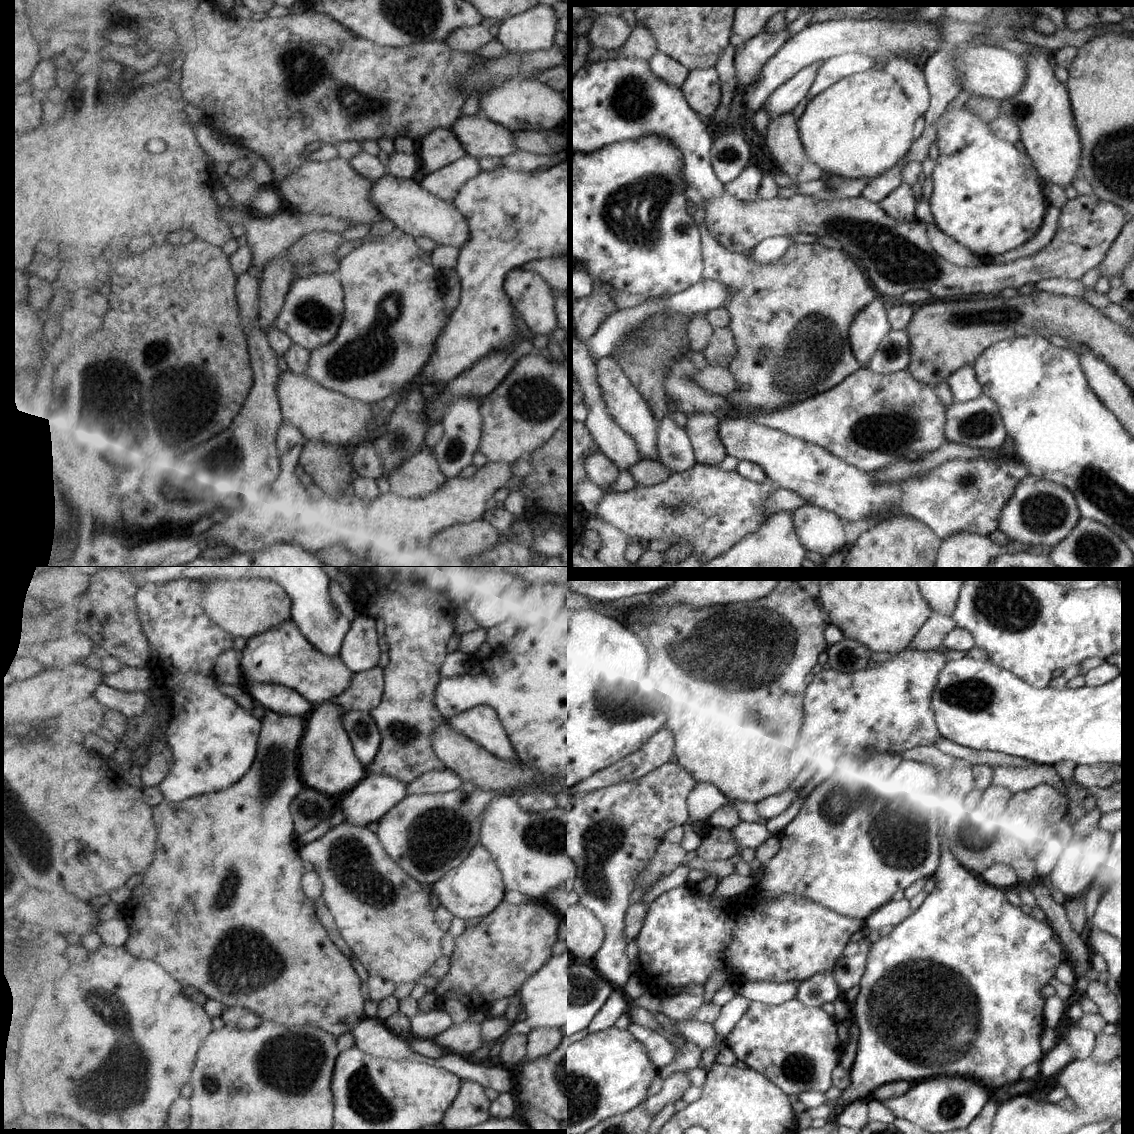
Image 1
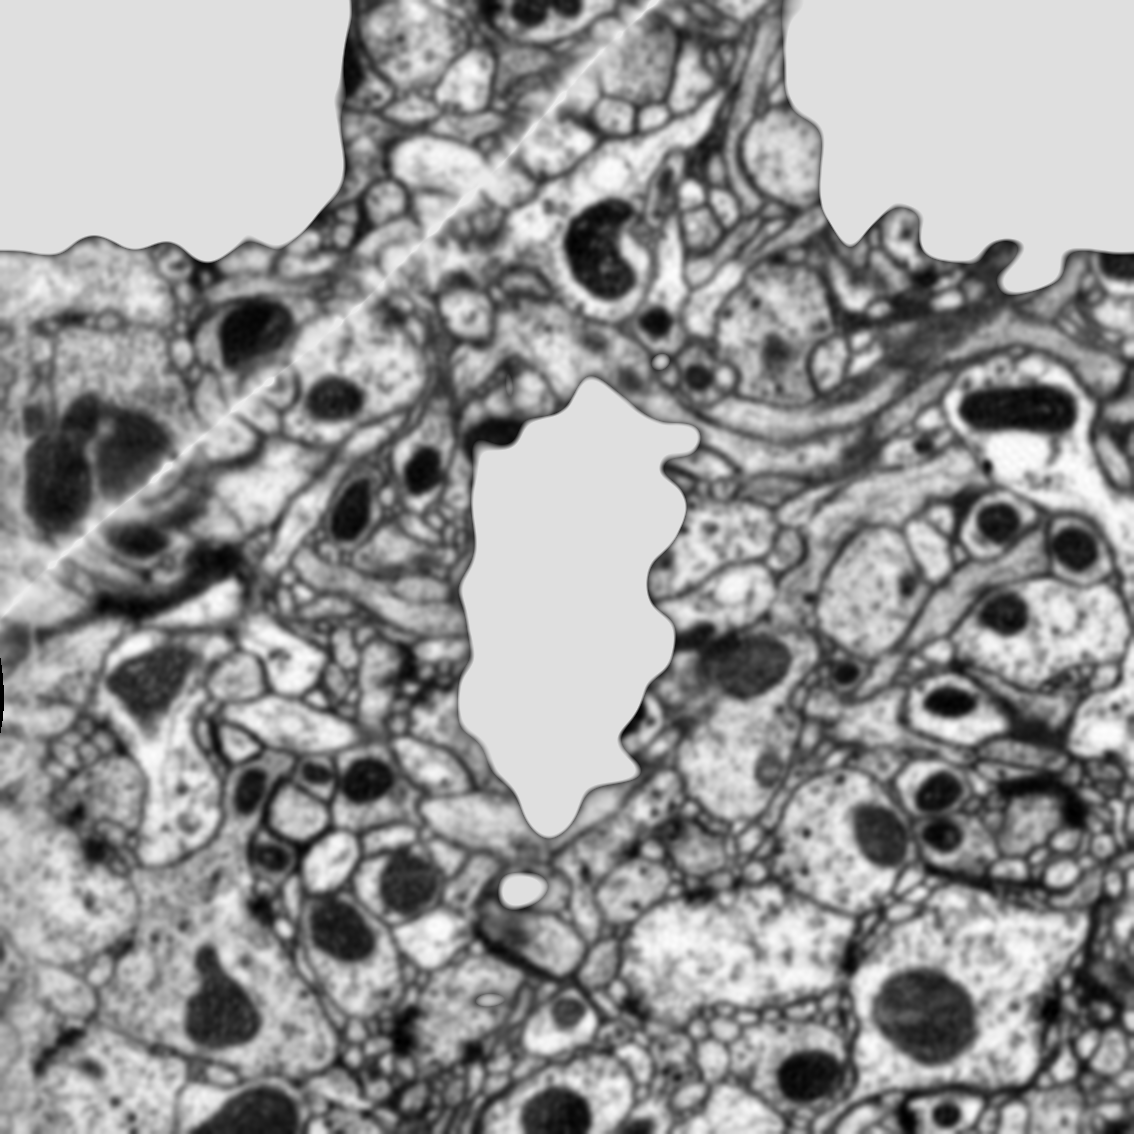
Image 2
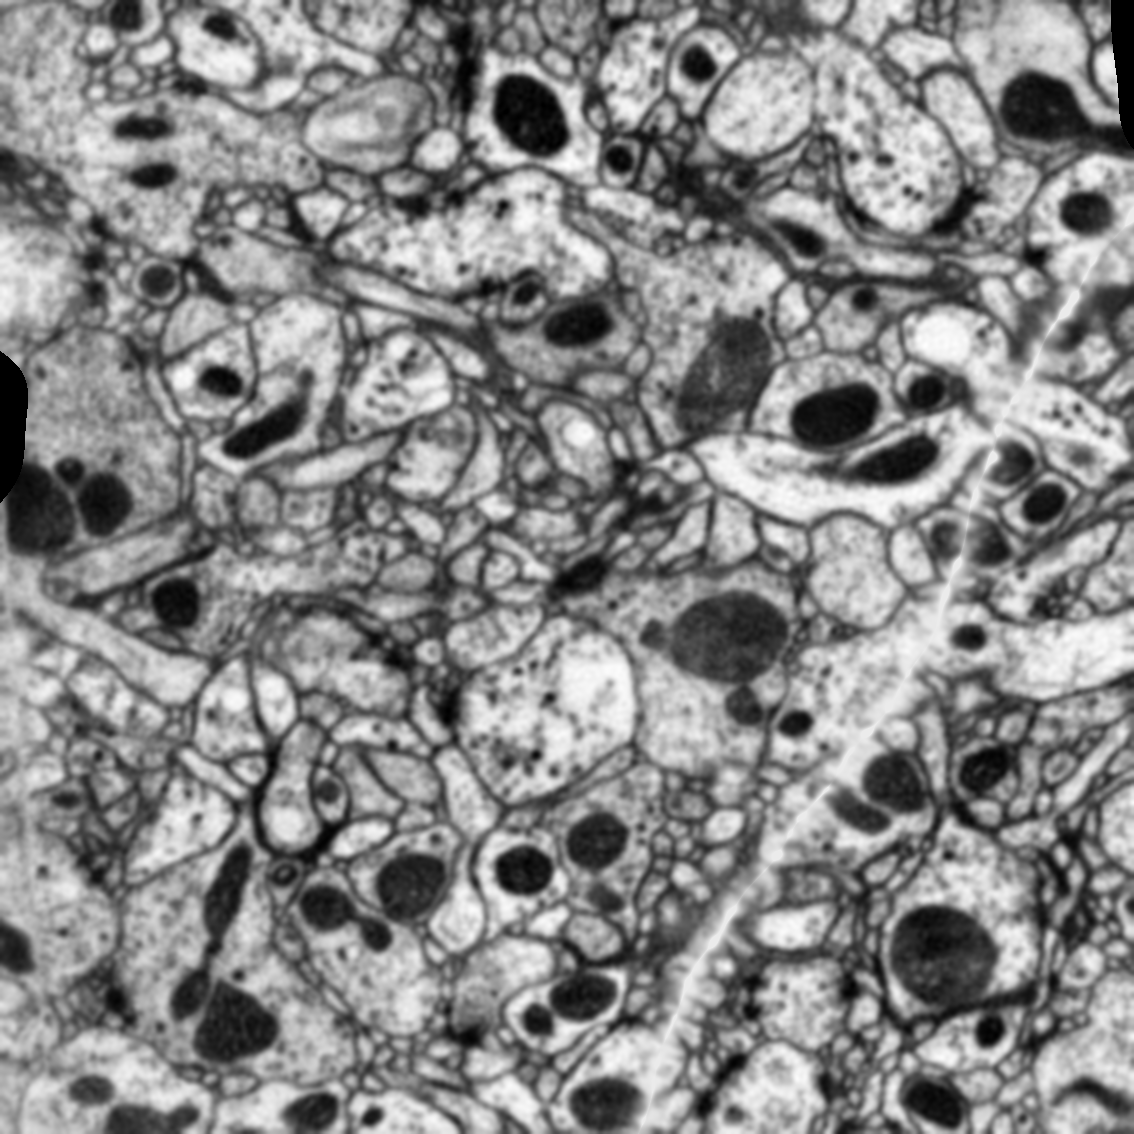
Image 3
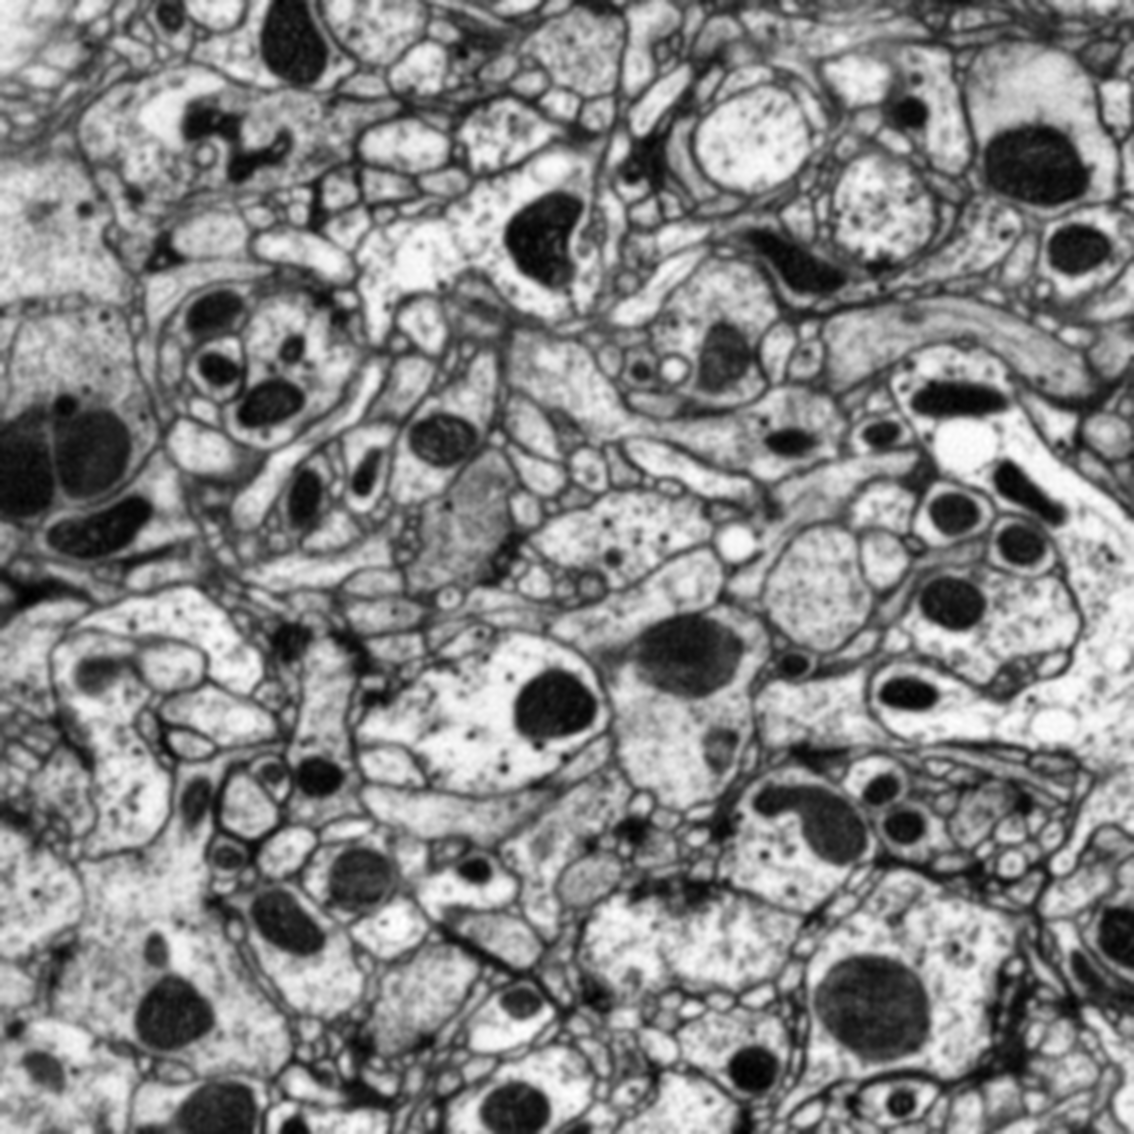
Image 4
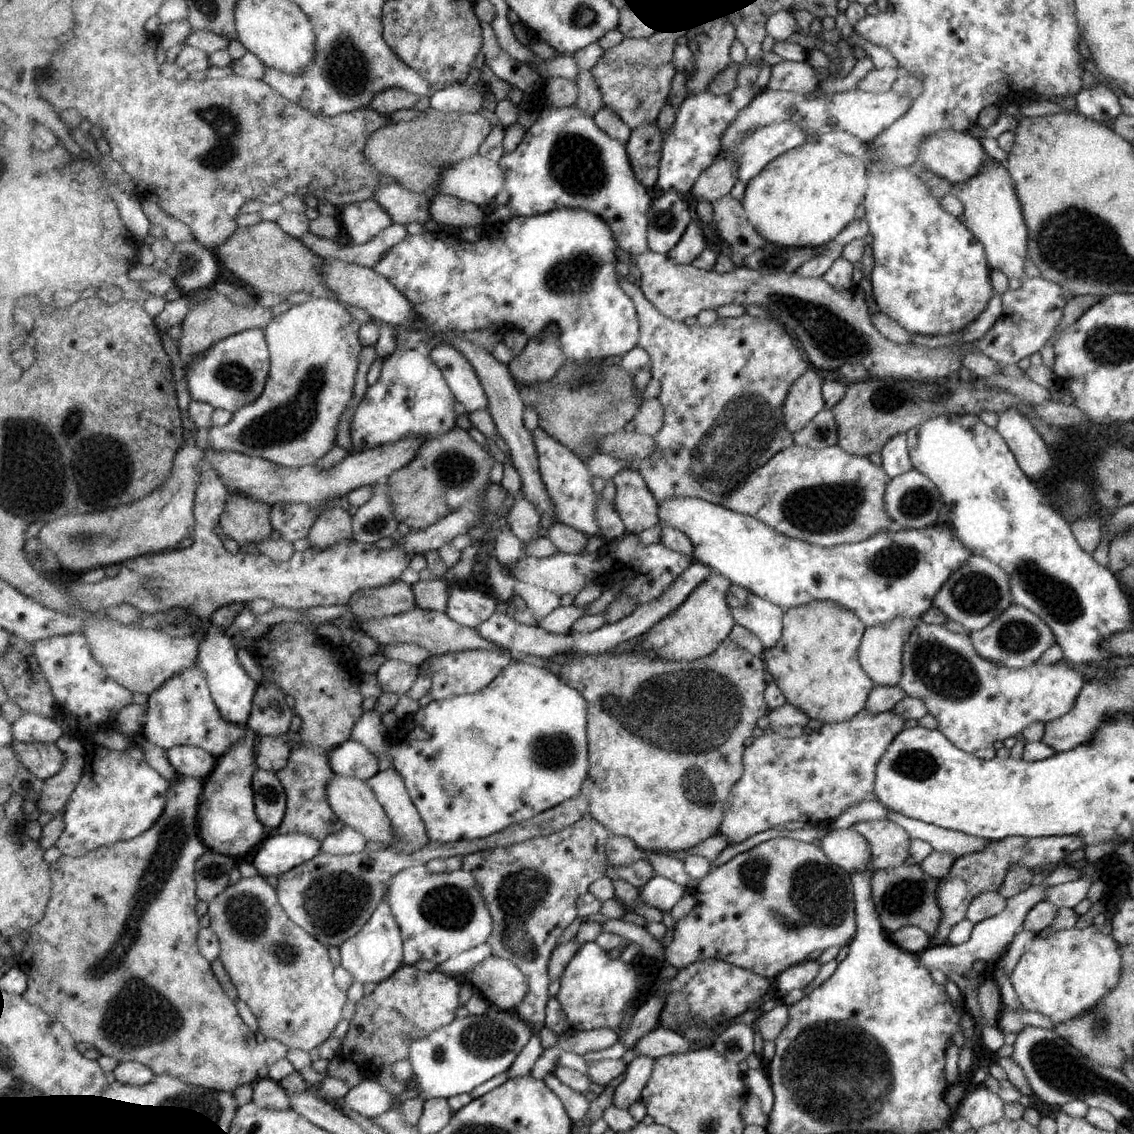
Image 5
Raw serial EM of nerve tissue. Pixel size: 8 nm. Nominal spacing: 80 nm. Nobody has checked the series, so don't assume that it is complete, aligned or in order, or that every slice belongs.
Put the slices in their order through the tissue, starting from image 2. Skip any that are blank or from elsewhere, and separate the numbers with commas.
2, 4, 1, 5, 3

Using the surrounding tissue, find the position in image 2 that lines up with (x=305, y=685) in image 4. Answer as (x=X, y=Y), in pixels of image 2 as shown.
(x=356, y=689)

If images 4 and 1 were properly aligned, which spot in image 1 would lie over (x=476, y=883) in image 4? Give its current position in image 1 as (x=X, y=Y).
(x=553, y=848)

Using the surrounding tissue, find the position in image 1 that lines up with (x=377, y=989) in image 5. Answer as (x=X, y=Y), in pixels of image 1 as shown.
(x=480, y=924)

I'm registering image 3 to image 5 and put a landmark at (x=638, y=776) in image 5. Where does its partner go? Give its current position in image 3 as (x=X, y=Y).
(x=688, y=709)

